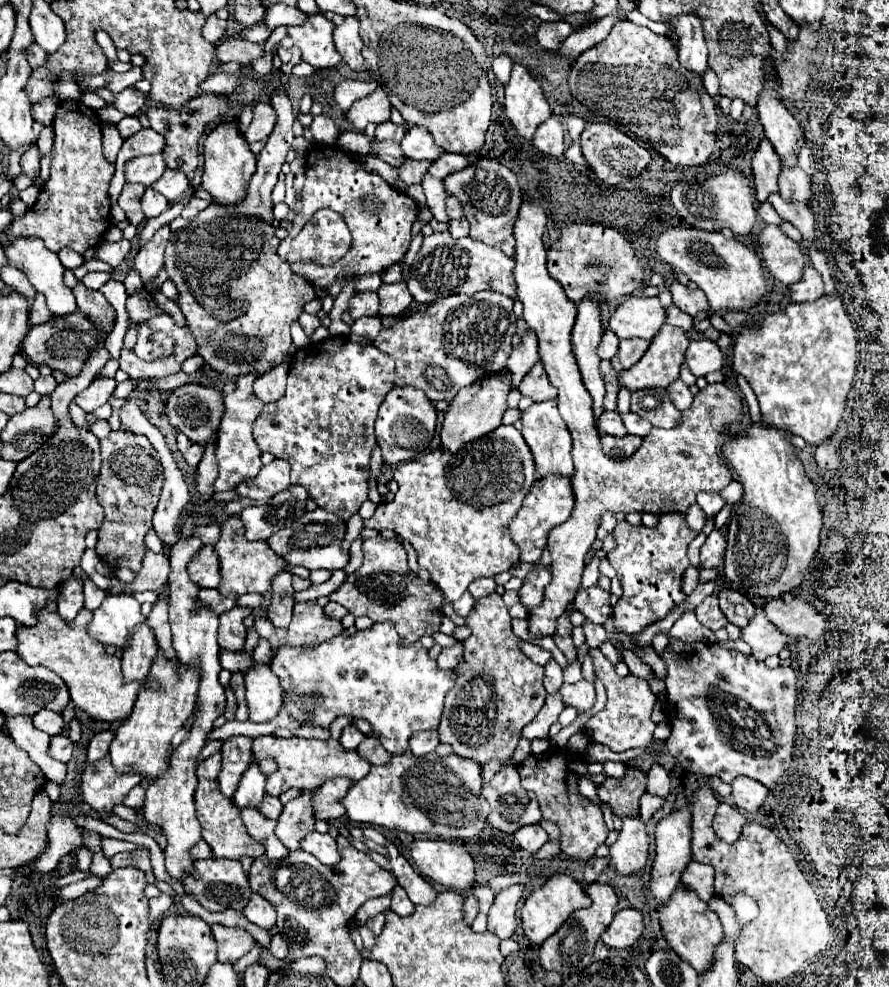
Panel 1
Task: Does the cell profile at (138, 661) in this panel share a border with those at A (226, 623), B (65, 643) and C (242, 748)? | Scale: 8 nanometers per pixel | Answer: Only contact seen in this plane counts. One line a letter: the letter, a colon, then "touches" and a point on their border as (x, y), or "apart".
A: apart
B: touches (123, 677)
C: apart

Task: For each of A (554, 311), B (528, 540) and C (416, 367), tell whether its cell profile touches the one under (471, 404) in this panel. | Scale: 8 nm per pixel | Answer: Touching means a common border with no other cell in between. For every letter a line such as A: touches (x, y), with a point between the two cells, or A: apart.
A: apart
B: apart
C: touches (476, 380)

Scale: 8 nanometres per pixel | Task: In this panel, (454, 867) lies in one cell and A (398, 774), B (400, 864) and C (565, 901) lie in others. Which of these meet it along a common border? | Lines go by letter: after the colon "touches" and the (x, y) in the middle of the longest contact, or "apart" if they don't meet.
A: touches (446, 839)
B: touches (419, 873)
C: apart

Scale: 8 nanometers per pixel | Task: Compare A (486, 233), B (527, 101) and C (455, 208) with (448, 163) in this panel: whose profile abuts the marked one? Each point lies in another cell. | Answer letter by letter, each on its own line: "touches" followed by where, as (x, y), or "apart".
A: touches (457, 171)
B: apart
C: apart

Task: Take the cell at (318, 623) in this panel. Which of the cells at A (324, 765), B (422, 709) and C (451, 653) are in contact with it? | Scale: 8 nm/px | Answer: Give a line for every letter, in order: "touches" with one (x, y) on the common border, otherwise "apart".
A: apart
B: touches (310, 646)
C: apart

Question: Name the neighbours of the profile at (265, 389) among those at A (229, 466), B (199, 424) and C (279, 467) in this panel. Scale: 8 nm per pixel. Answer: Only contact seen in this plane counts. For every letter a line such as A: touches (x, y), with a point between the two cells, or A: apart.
A: touches (255, 393)
B: apart
C: apart

